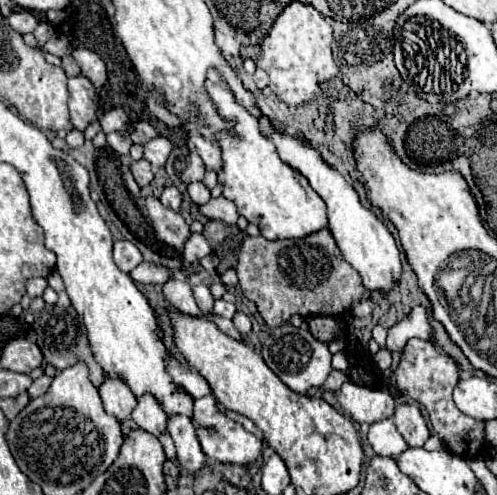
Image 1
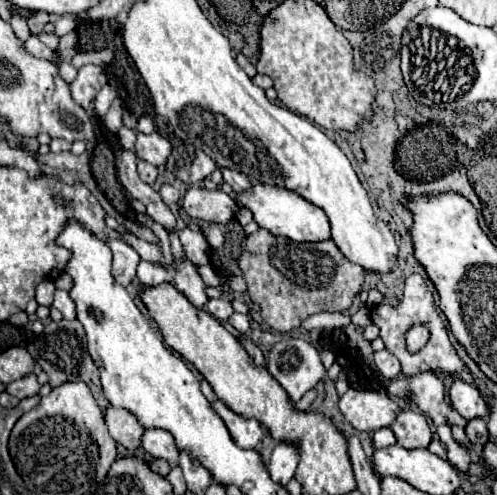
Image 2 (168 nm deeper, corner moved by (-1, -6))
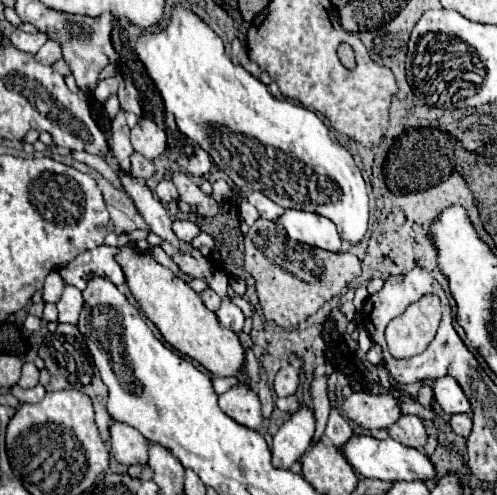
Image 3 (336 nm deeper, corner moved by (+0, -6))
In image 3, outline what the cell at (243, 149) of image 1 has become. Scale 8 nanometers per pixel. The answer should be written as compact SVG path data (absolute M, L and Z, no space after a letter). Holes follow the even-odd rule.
M287 208L277 218L277 224L285 228L287 234L297 242L323 248L323 250L333 250L333 252L341 250L341 238L337 234L337 228L325 216Z

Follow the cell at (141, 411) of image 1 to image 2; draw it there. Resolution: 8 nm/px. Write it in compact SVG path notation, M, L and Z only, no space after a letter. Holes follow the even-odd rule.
M146 430L142 436L142 448L148 456L166 460L170 466L178 464L178 448L174 444L174 438L166 430Z

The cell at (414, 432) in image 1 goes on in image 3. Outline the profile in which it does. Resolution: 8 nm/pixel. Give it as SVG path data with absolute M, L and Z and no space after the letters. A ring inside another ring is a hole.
M403 414L391 428L389 428L389 436L393 440L397 440L399 444L423 450L425 442L427 442L427 432L423 426L423 420L419 416L411 416L411 414Z

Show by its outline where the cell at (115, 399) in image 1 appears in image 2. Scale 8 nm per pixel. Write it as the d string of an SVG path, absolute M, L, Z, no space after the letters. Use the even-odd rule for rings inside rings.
M108 406L106 424L108 424L110 436L120 446L124 446L128 452L136 452L140 448L140 438L142 438L144 428L138 424L138 420L128 410Z

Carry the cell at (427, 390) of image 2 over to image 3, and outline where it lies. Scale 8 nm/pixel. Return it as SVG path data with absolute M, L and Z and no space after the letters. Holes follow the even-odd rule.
M423 382L423 386L421 386L419 396L417 396L417 402L419 402L421 406L425 406L427 410L433 408L433 388L431 388L427 382Z

